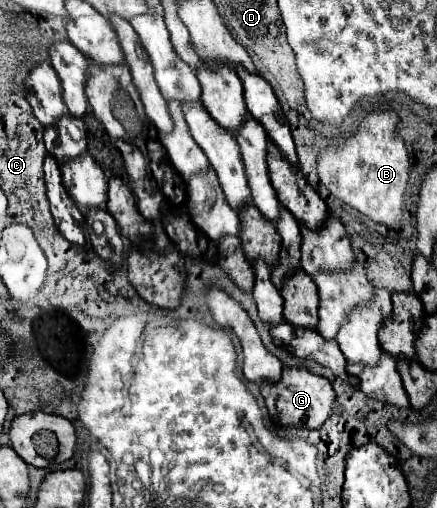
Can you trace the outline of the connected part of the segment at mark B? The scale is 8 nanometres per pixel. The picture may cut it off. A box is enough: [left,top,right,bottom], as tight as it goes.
[317,112,409,228]

